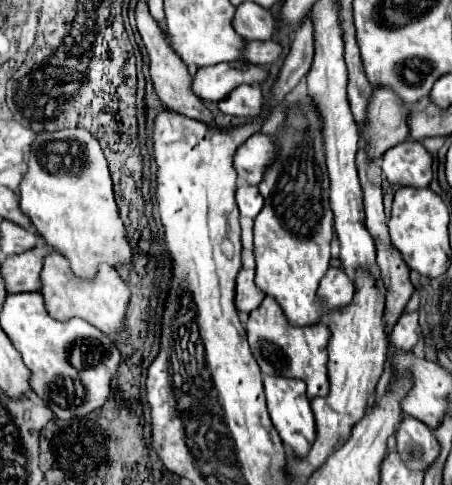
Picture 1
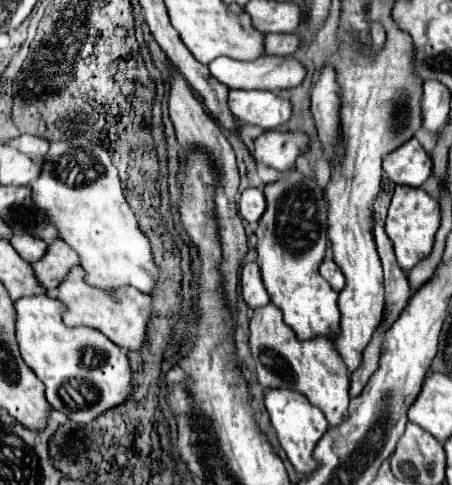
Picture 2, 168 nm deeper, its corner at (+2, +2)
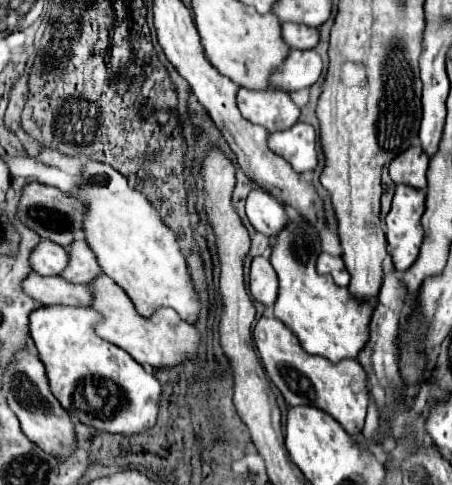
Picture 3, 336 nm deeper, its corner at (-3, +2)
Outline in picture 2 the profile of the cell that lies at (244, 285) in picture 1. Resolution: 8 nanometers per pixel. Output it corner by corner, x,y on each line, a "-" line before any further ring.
249,262
241,270
241,292
249,308
261,308
269,304
269,294
261,282
261,272
257,262

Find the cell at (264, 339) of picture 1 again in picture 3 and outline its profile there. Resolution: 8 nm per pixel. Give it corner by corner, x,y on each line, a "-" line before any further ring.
262,316
256,322
254,344
258,348
266,374
270,376
272,384
282,392
288,404
312,404
316,408
322,408
352,436
362,430
368,408
368,378
358,360
346,358
334,364
324,356
306,354
290,328
274,316

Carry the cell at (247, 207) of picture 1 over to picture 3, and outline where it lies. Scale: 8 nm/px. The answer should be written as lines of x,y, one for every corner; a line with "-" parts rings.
256,188
248,194
246,216
258,232
262,232
270,238
274,234
278,234
278,230
282,230
282,226
286,226
284,206
262,188

